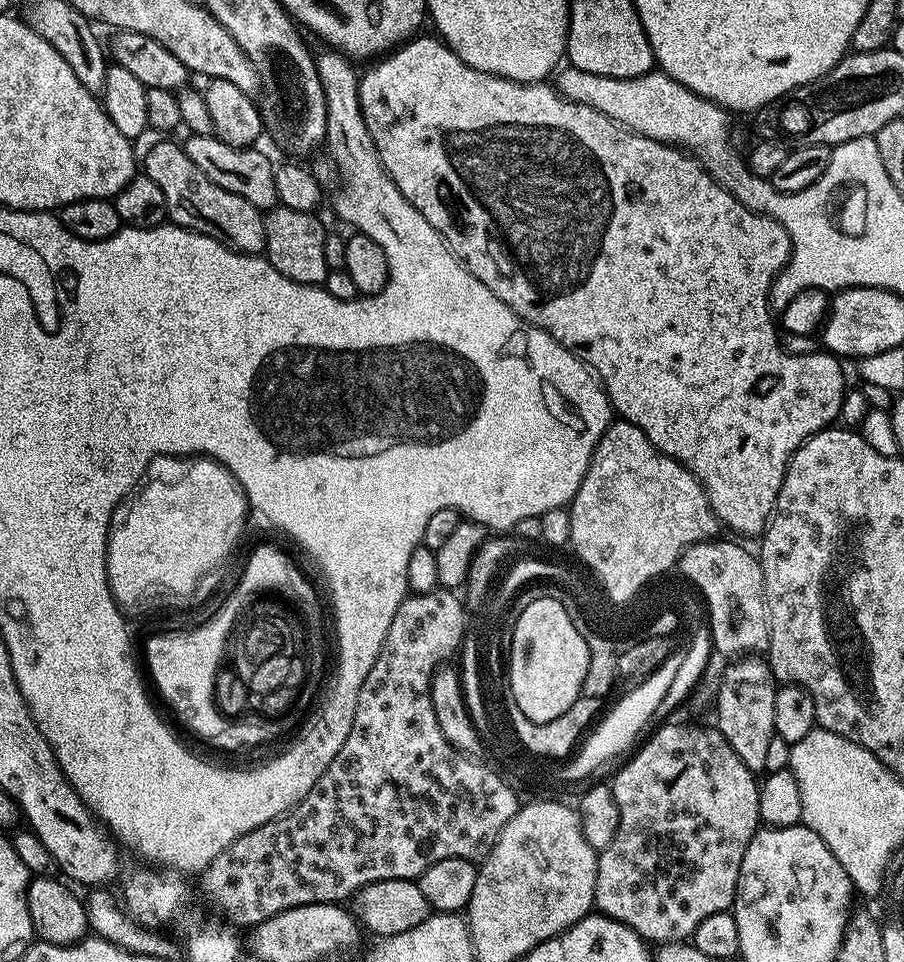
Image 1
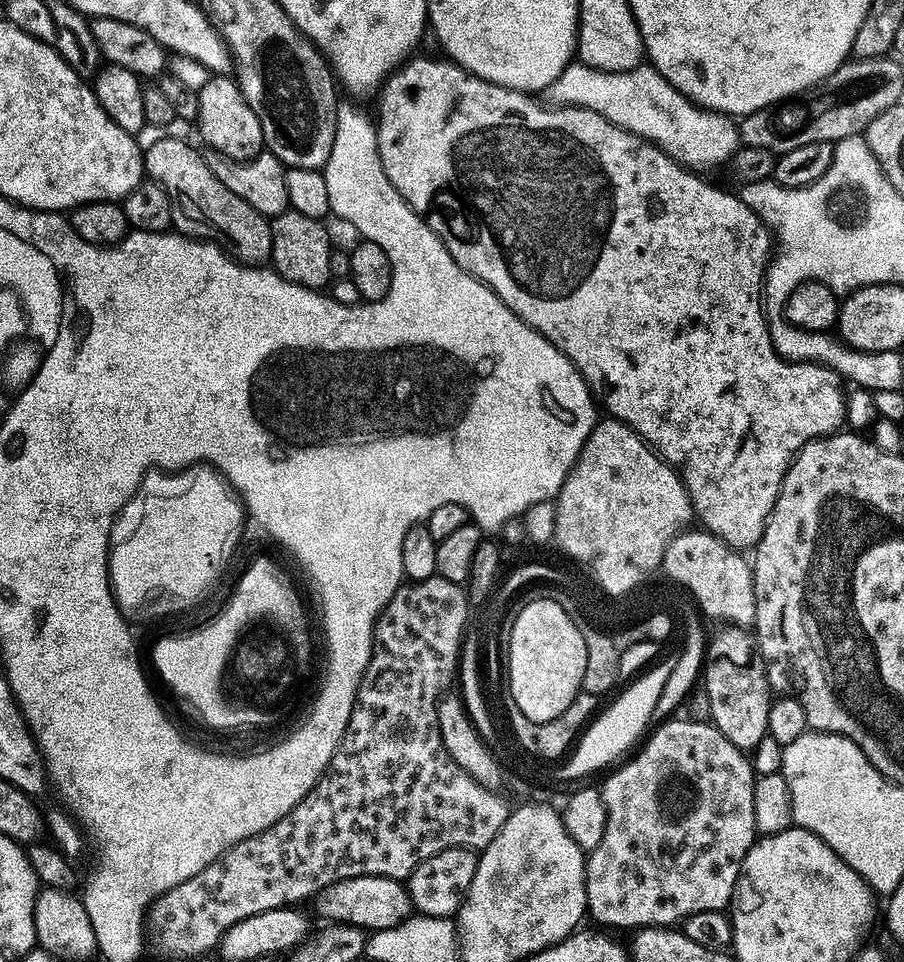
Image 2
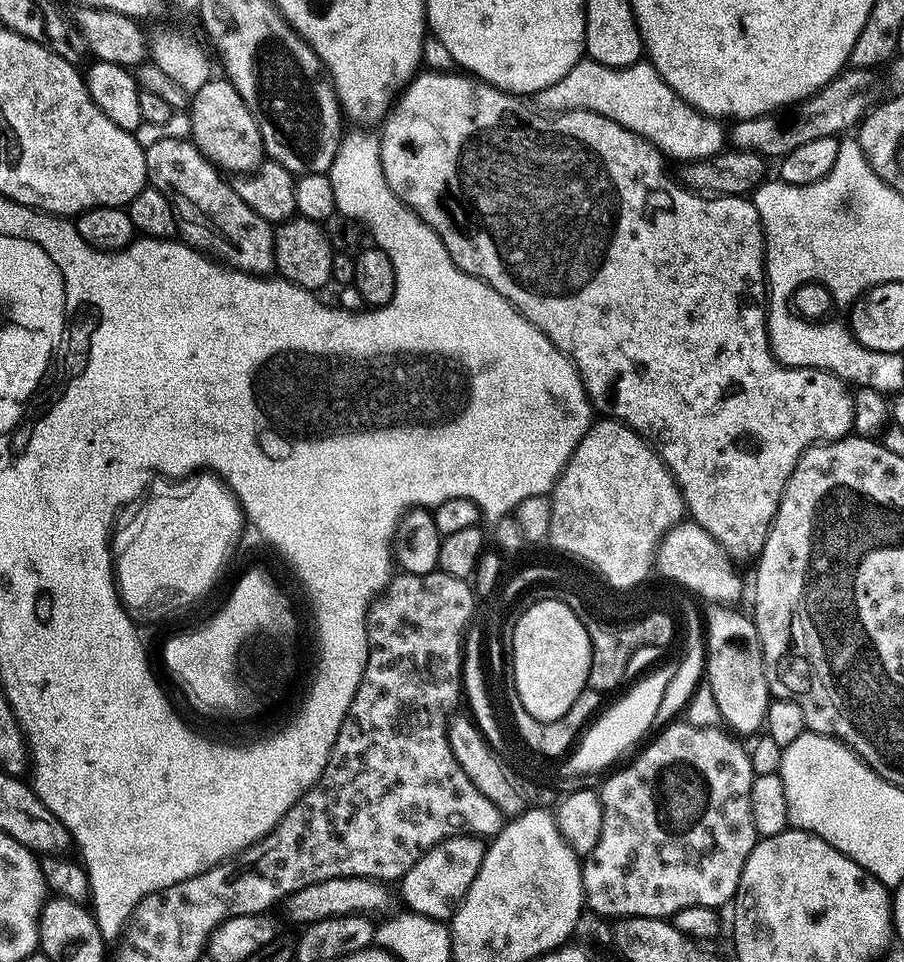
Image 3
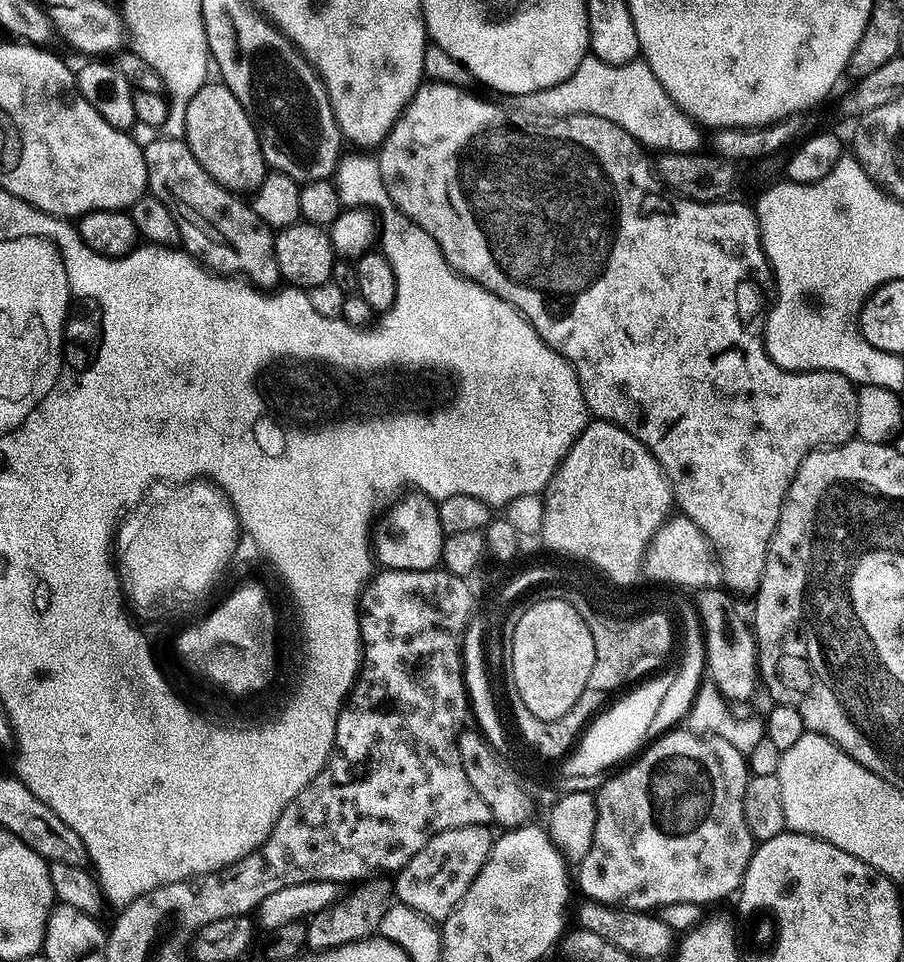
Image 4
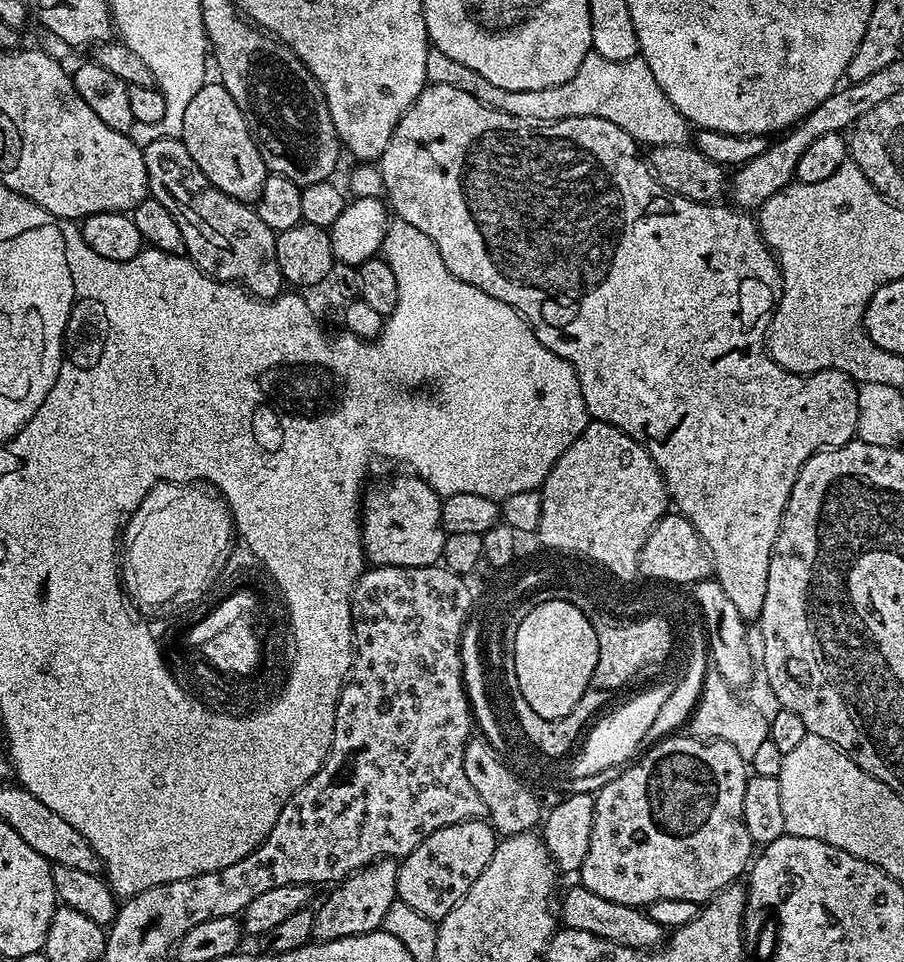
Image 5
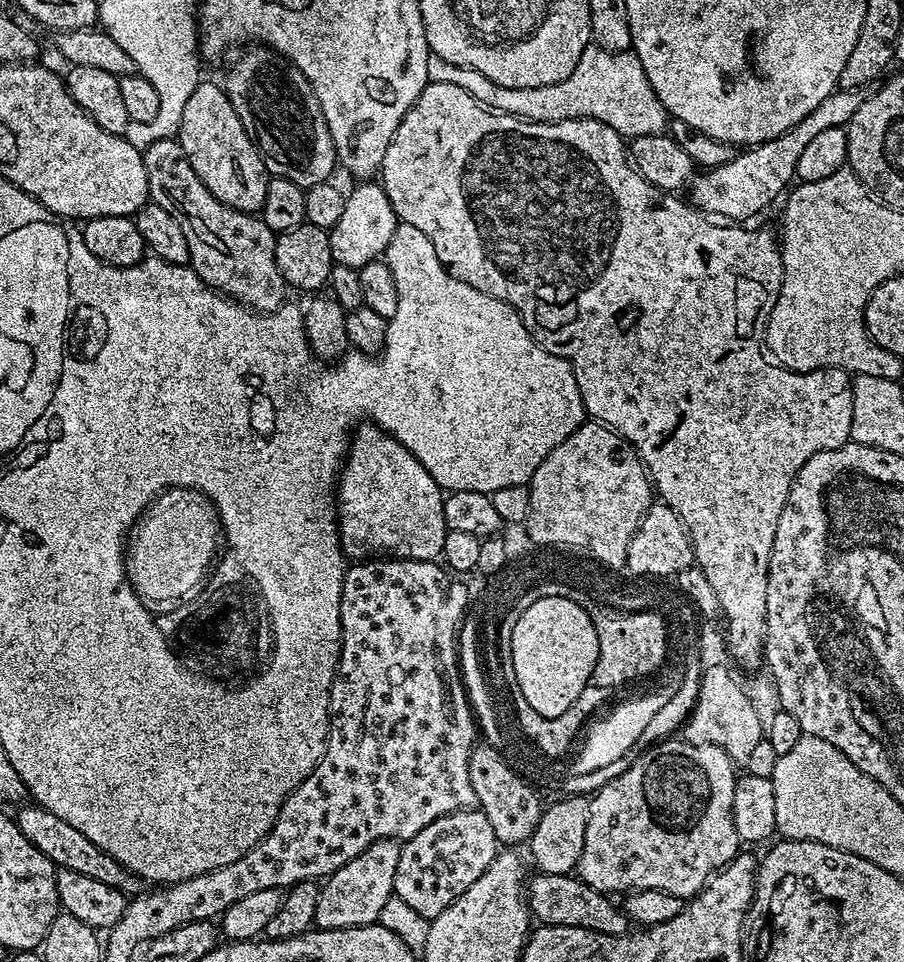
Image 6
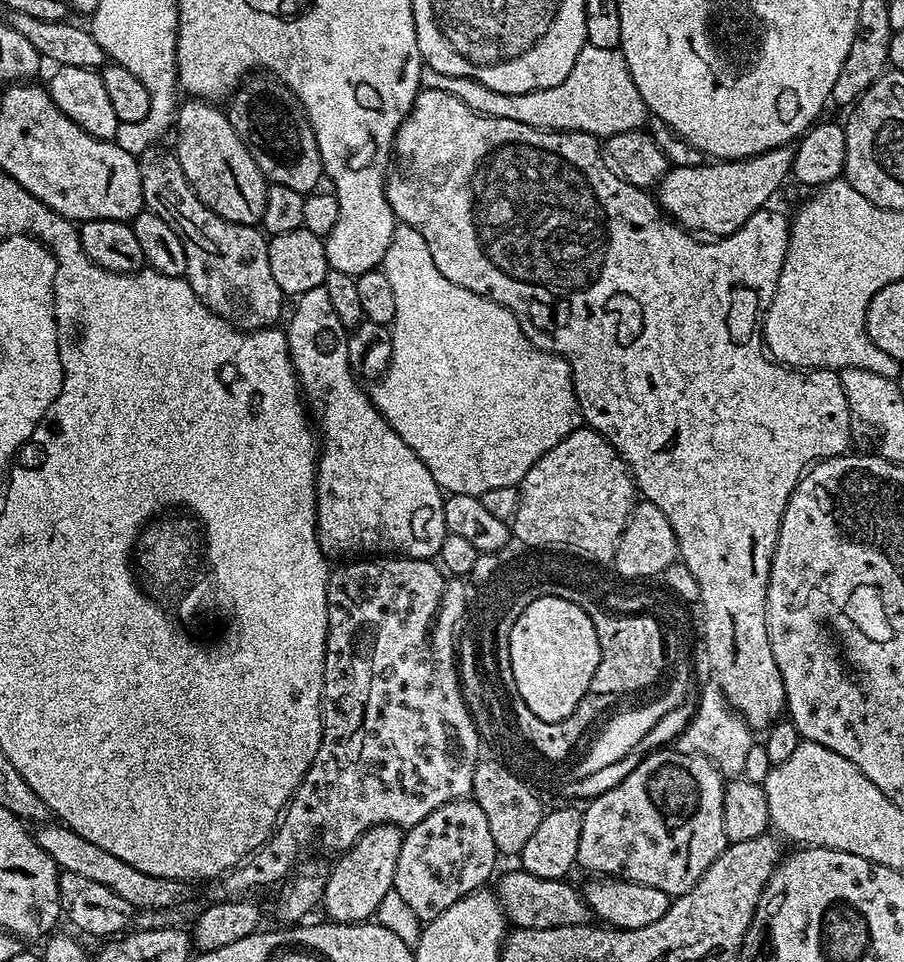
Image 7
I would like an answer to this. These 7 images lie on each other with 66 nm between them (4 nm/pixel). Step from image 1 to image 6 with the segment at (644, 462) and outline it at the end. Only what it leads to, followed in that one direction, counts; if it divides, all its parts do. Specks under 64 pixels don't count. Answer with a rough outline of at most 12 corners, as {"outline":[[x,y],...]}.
{"outline":[[585,422],[530,481],[534,543],[608,564],[654,503],[640,455]]}

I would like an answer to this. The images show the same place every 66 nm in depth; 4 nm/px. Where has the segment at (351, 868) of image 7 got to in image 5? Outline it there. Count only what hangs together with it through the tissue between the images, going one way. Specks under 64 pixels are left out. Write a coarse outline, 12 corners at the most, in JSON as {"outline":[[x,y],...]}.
{"outline":[[395,859],[351,872],[315,909],[317,941],[377,931],[398,899]]}

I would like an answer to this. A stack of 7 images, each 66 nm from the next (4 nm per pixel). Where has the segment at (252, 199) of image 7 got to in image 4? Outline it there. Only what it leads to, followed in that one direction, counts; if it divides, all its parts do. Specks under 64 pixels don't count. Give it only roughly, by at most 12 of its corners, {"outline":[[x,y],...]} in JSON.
{"outline":[[223,82],[186,108],[182,137],[223,188],[254,190],[256,128]]}

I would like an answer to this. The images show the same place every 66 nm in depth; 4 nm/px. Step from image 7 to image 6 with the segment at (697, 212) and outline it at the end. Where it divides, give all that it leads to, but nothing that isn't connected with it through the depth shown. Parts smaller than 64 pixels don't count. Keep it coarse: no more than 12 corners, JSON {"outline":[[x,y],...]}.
{"outline":[[832,92],[792,131],[707,169],[691,203],[724,222],[758,215],[793,183],[822,130],[848,125],[860,92]]}

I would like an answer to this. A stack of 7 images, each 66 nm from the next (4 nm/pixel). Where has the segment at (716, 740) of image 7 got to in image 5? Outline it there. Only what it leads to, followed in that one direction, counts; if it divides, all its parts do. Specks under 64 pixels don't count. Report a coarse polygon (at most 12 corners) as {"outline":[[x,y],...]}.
{"outline":[[708,670],[690,732],[734,746],[748,762],[769,717]]}

